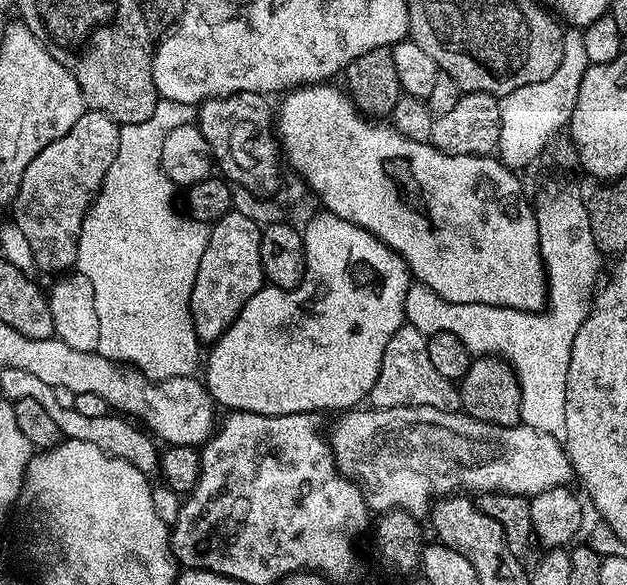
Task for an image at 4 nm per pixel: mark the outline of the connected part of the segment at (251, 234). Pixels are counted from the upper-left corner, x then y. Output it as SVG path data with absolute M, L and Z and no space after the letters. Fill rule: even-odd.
M230 211L215 224L211 225L208 234L208 245L202 254L202 262L198 262L198 274L194 282L194 290L190 298L190 314L194 322L194 330L202 342L215 342L220 335L232 325L234 318L258 294L260 288L265 287L266 281L262 270L262 254L260 253L261 225L246 218L245 215Z

